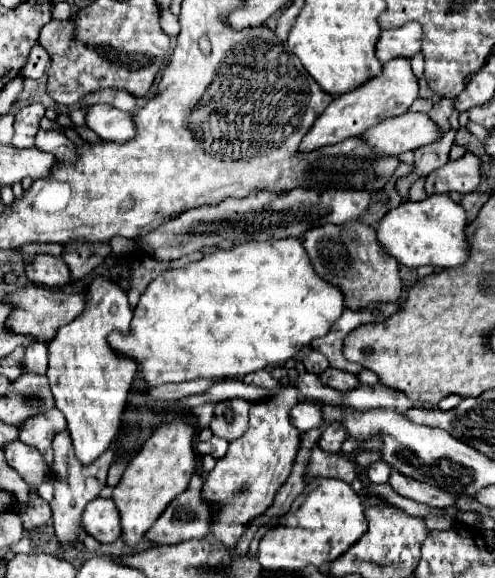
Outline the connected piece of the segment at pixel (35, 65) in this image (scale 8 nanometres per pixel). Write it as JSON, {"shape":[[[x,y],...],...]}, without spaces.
{"shape":[[[35,45],[35,47],[31,49],[31,55],[29,55],[27,65],[23,67],[21,75],[23,75],[23,77],[31,77],[31,79],[39,79],[39,77],[45,75],[47,65],[49,65],[49,55],[47,55],[47,51],[45,51],[41,45]]]}

